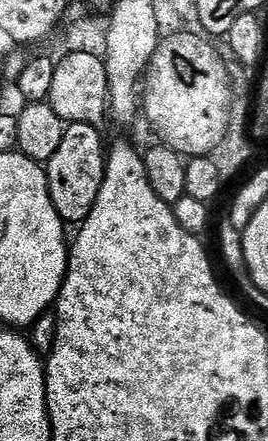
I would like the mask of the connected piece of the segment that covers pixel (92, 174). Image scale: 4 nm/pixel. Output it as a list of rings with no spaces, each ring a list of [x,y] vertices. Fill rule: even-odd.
[[[71,124],[65,129],[59,150],[47,161],[51,202],[66,225],[77,226],[88,220],[104,180],[107,152],[101,149],[101,136],[91,124]]]

